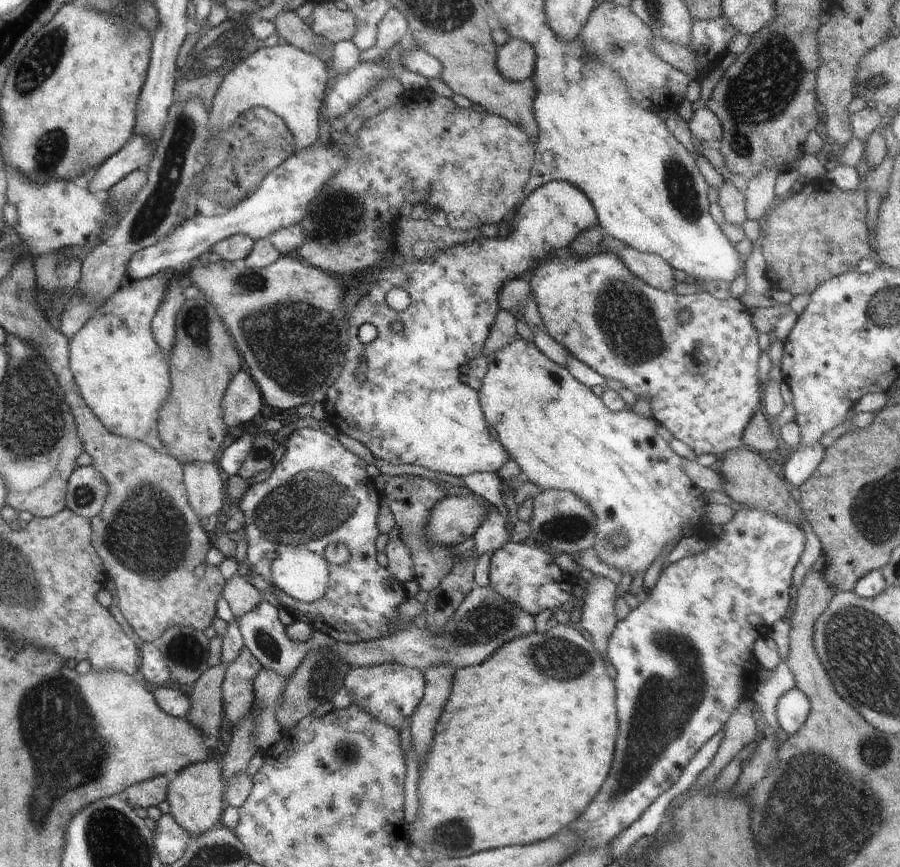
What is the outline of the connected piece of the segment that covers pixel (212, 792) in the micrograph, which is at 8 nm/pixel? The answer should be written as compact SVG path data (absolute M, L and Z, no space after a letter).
M217 741L210 742L208 743L208 752L201 761L190 763L170 777L167 784L169 813L180 826L191 832L191 836L199 835L220 825L221 816L226 807L223 798L225 788L222 780L224 763L223 746Z

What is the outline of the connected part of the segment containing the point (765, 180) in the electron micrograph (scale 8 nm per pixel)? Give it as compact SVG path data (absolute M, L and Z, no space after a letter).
M776 169L765 171L757 177L752 177L745 191L745 211L748 220L763 222L772 209L774 200L774 184Z

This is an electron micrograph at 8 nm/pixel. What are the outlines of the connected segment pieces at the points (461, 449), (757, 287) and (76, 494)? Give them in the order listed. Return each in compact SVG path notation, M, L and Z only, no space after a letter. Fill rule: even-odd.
M550 181L542 186L538 187L532 193L530 193L520 204L518 204L515 213L512 215L511 225L513 229L509 234L509 237L492 237L489 239L481 238L477 241L469 243L454 245L452 248L448 247L444 252L438 254L436 258L432 258L426 262L411 261L404 262L398 265L370 265L367 269L366 266L361 271L358 271L354 276L350 276L345 280L344 286L348 286L348 292L350 290L356 290L358 292L357 299L352 302L349 300L348 310L345 312L345 327L347 330L347 342L345 344L345 357L341 364L339 375L336 380L328 387L325 398L322 400L323 410L325 414L325 420L334 425L337 430L345 435L348 435L354 441L362 443L375 458L381 458L386 460L388 464L416 464L422 466L422 468L429 468L434 472L442 472L442 474L450 474L450 476L456 476L456 478L463 478L467 474L473 472L496 472L509 460L509 454L505 451L505 448L500 444L500 441L496 437L492 437L489 433L489 424L486 422L483 415L482 407L478 398L478 393L470 385L462 383L460 381L460 372L458 367L462 363L467 363L470 359L476 358L483 354L483 348L487 341L490 329L495 323L499 308L499 290L501 286L513 278L525 276L533 266L538 262L550 257L551 255L561 254L567 252L571 242L578 236L578 233L584 229L598 226L597 212L590 199L576 186L568 181ZM392 288L402 288L408 292L410 296L410 305L404 310L396 311L392 309L388 303L386 303L386 293L390 292ZM395 322L402 324L402 330L400 332L394 332L392 325ZM362 324L372 324L376 328L376 338L367 343L360 343L358 337L358 329ZM358 354L364 354L364 360L358 358ZM361 364L366 366L366 380L361 384L356 379L356 371Z
M760 240L752 242L752 251L745 257L746 292L739 299L748 306L773 305L774 299L766 297L766 289L770 282L765 275L765 258L761 249Z
M94 465L80 466L68 482L68 509L91 519L98 516L107 502L107 479Z

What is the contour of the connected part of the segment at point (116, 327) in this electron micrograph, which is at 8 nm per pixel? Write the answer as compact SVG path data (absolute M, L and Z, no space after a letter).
M162 271L150 278L123 283L119 289L78 330L70 342L71 371L79 386L83 401L112 433L131 441L142 441L158 422L160 409L167 401L171 378L167 358L152 334L151 322L155 318L167 289L171 272Z

